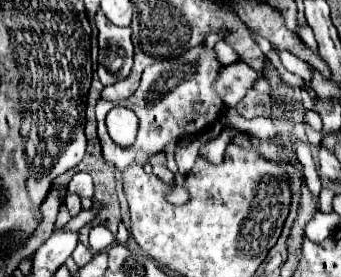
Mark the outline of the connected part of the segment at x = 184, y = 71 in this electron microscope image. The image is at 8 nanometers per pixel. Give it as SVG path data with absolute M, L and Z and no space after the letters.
M205 44L193 46L193 50L187 50L185 54L177 56L173 60L165 60L165 62L157 62L153 66L147 66L143 70L137 92L119 104L119 106L133 110L139 118L141 136L131 146L119 146L111 140L111 136L107 132L105 116L115 106L115 102L99 100L97 102L97 136L101 142L103 160L107 164L115 166L117 170L125 170L125 166L129 166L129 164L143 166L151 154L159 152L169 142L177 142L185 136L199 136L207 128L211 128L227 110L223 100L213 90L213 82L217 80L217 74L221 72L221 68L223 68L223 64L217 60L215 48L209 48Z

